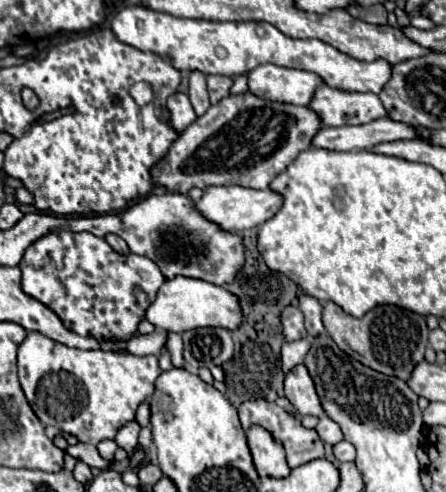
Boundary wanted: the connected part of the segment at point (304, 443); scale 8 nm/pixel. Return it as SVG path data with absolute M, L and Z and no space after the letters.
M263 398L243 402L243 404L239 406L239 420L241 420L243 430L249 430L251 426L261 426L261 428L265 428L279 444L283 444L285 454L287 454L287 464L289 464L289 468L297 468L297 466L307 464L307 462L311 462L311 460L323 458L323 442L319 440L317 432L305 428L297 418L289 416L289 414L287 414L283 408L279 408L275 402L267 402L267 400L263 400Z

